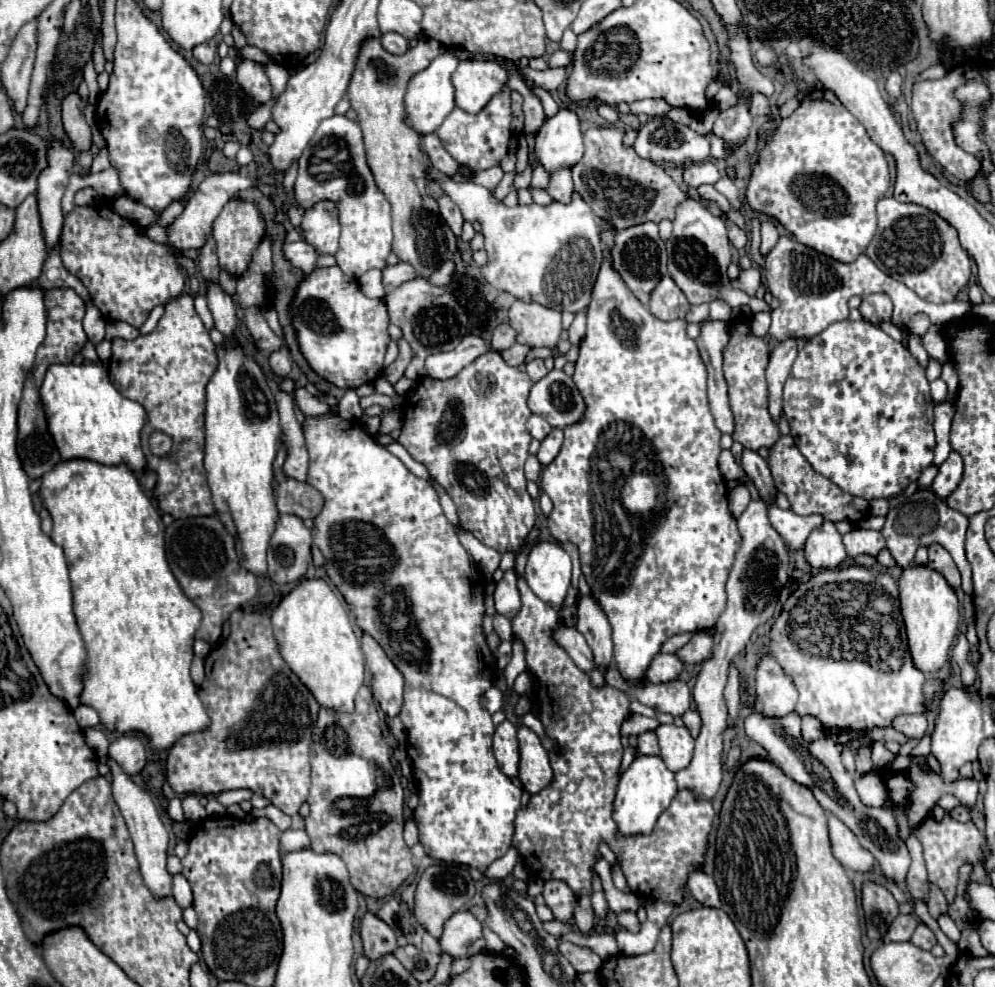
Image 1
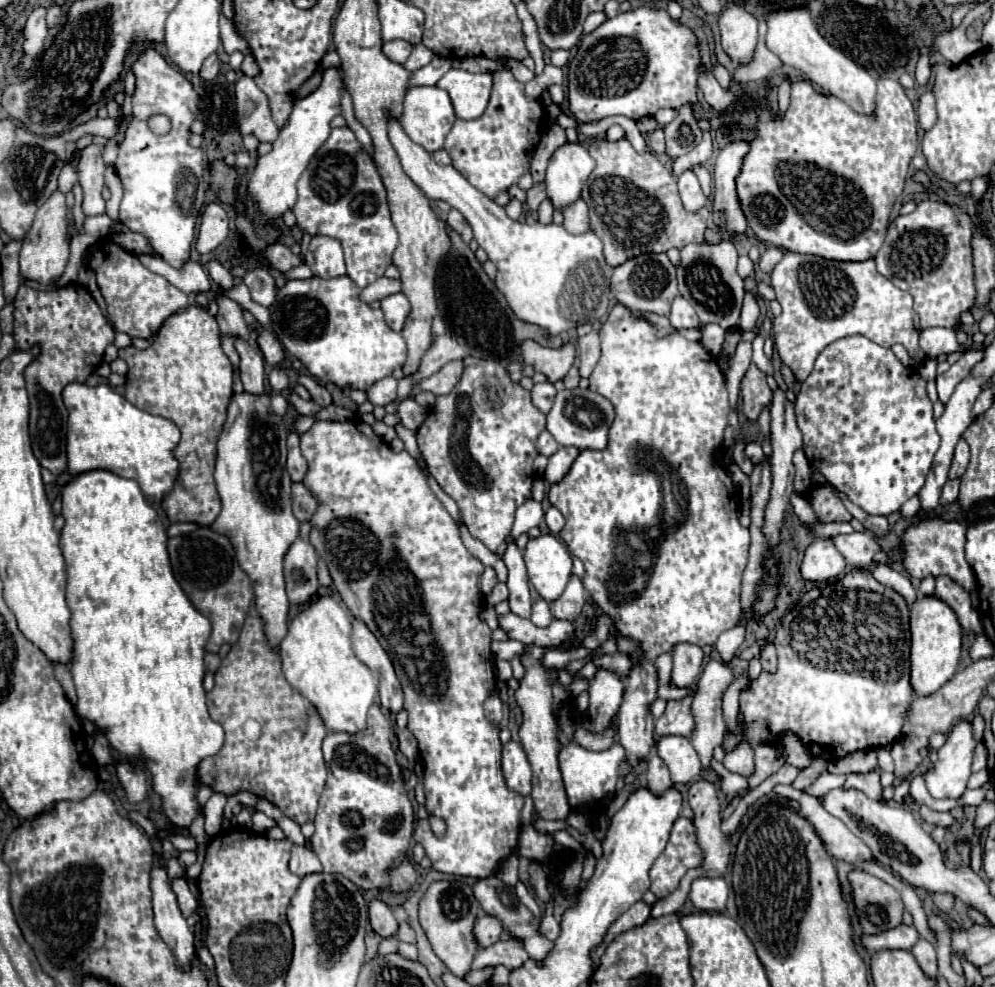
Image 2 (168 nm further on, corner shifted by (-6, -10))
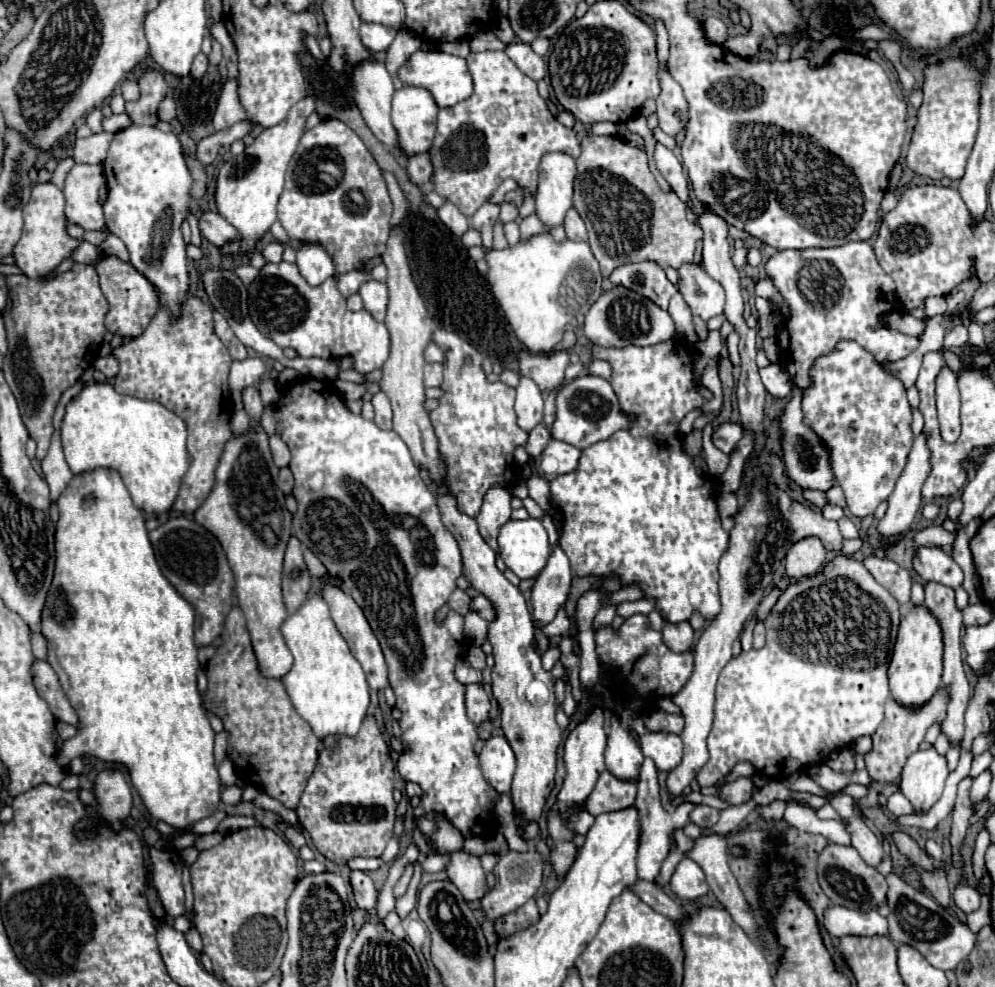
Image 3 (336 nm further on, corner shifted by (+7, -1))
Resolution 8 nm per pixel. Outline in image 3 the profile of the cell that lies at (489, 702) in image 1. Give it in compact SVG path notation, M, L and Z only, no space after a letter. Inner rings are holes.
M468 684L466 686L466 712L474 724L480 724L488 718L490 698L484 692L482 684Z

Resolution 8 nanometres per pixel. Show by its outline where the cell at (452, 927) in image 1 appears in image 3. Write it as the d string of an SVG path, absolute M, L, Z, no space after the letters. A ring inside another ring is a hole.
M530 848L528 852L506 852L500 856L494 868L494 876L496 886L480 900L480 912L488 920L498 920L500 916L514 912L536 894L542 884L542 856L534 848Z

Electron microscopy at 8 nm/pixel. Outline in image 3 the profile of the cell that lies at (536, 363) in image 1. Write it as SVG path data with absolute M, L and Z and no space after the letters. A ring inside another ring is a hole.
M522 376L520 384L516 388L516 416L518 416L518 424L524 430L532 430L536 424L542 422L544 416L544 400L542 400L542 392L536 386L536 382L532 382L532 378Z

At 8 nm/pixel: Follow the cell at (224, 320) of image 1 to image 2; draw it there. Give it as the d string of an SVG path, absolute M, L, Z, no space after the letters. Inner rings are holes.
M235 339L235 347L241 355L241 381L245 391L251 395L263 395L265 393L263 357L243 339Z

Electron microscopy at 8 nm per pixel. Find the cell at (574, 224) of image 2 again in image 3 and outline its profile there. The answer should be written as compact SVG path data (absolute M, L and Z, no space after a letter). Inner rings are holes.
M574 208L568 210L568 214L564 218L564 230L566 230L566 236L570 240L588 240L584 222L582 222L582 218L578 216L578 212Z

